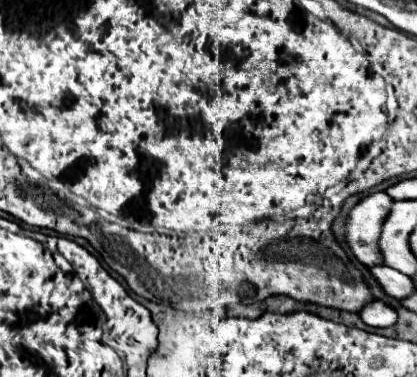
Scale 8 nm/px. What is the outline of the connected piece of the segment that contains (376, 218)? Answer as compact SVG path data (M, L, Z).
M372 193L352 209L346 223L348 245L352 253L368 267L386 265L384 255L380 255L378 241L392 203L394 201L388 199L386 193Z

